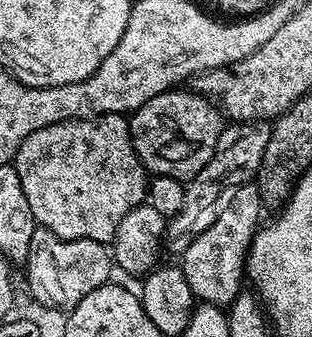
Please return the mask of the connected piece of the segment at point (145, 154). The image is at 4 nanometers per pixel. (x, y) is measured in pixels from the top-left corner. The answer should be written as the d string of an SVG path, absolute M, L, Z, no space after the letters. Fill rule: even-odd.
M186 88L158 93L129 117L130 139L137 158L151 175L172 176L186 182L212 158L224 127L221 109L210 99Z

